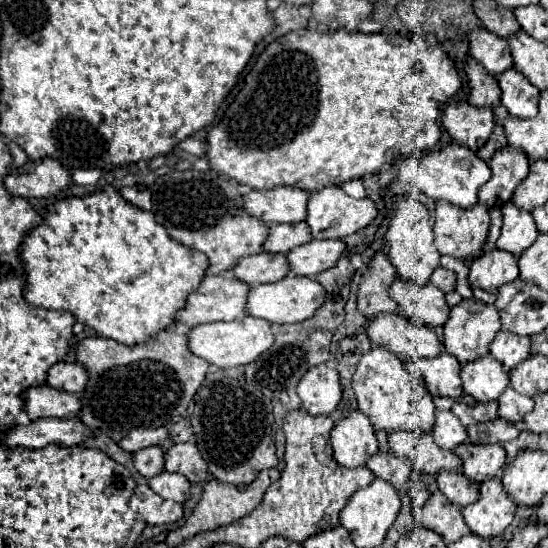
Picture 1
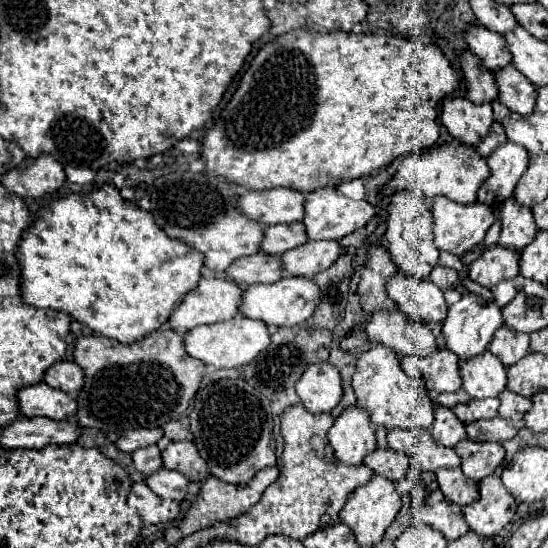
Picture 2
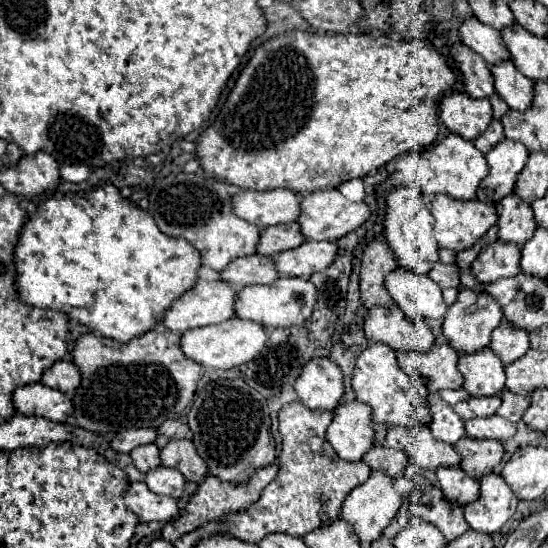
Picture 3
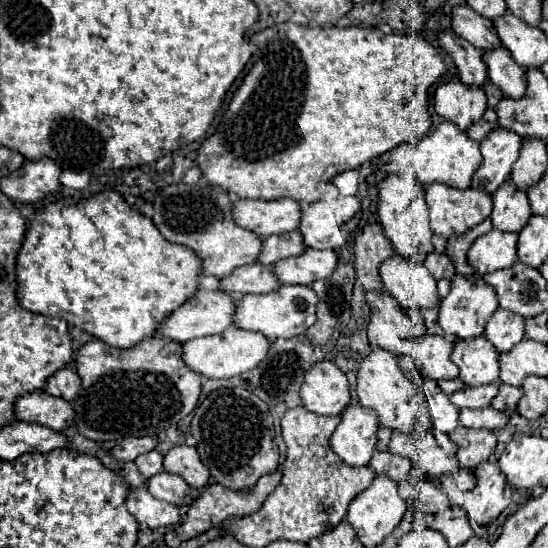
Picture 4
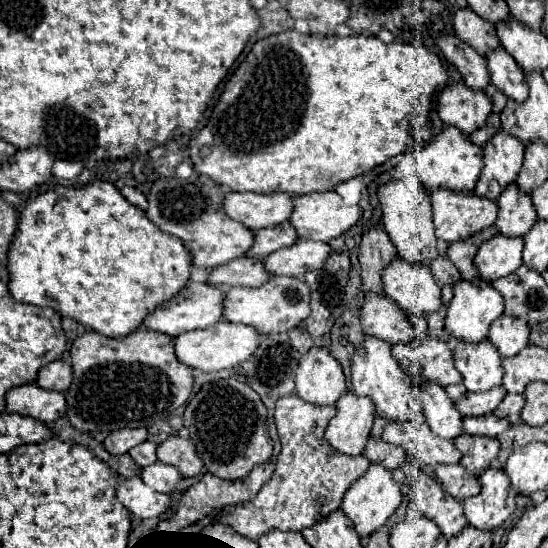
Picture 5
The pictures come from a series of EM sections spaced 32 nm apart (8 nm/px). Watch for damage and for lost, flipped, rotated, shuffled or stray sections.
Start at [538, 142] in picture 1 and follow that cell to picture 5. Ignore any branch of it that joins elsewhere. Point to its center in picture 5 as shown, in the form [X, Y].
[537, 118]

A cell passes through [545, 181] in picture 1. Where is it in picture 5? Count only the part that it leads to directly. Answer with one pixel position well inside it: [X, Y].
[538, 155]

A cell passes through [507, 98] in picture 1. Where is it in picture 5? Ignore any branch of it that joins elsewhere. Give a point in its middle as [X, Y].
[509, 78]

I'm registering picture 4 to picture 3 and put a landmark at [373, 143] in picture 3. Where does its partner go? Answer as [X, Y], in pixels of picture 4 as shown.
[368, 135]

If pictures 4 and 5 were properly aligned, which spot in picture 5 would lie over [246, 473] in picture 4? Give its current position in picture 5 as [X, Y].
[241, 465]

